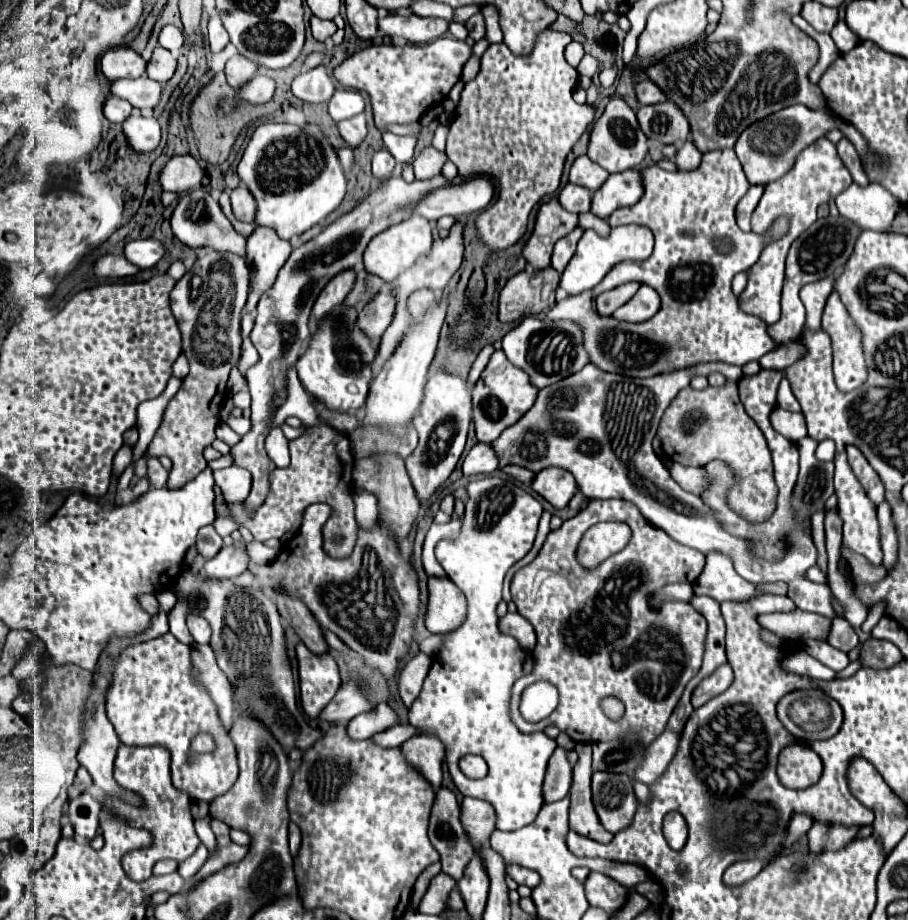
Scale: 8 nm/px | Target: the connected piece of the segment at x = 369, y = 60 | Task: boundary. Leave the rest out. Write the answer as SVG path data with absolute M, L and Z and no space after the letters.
M446 37L424 45L372 45L342 61L334 69L334 77L344 87L370 95L374 123L380 131L384 131L384 127L390 123L416 123L422 113L440 105L448 97L454 83L460 79L462 67L468 59L470 47L464 41Z

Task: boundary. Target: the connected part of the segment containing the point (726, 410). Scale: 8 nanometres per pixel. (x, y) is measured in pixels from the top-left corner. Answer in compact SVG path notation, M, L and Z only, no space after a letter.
M728 379L722 387L708 385L702 391L684 387L666 409L658 427L658 437L664 453L682 465L704 467L714 459L724 461L734 471L734 483L726 493L726 503L746 521L762 523L774 513L778 487L772 475L772 459L762 431L748 417L738 399L736 381Z

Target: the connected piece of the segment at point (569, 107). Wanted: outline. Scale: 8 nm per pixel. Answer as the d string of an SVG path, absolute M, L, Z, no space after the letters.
M546 29L538 35L534 51L526 57L516 57L504 43L490 45L480 59L480 73L474 81L464 85L460 105L454 111L454 121L446 141L448 159L458 167L460 177L494 175L496 181L500 181L496 203L488 205L476 217L478 239L494 251L514 245L526 233L532 207L544 195L552 195L558 189L566 155L594 121L594 107L578 105L572 99L572 91L578 83L578 71L564 59L564 49L570 41L572 37L568 33Z

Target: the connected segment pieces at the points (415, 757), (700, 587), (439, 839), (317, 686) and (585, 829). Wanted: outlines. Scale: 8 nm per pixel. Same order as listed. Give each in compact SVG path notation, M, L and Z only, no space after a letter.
M420 735L408 739L404 745L400 745L406 759L432 783L434 789L440 787L442 779L442 761L444 761L444 747L440 739L434 739L434 735Z
M710 551L706 555L706 567L698 575L694 583L694 593L696 595L708 595L716 601L744 601L750 599L758 593L780 593L786 595L788 585L786 583L764 583L764 585L754 585L742 579L736 571L728 555Z
M440 787L436 791L430 813L428 837L442 857L442 871L454 879L460 879L464 875L464 867L474 855L474 847L470 845L462 829L460 805L454 793L446 787Z
M304 643L296 645L298 677L300 677L300 703L310 719L330 703L340 685L338 665L330 655L314 655Z
M576 743L574 750L578 754L578 761L574 765L574 775L572 775L572 787L570 787L570 817L568 817L568 825L572 831L576 831L578 835L586 835L598 843L610 843L610 839L614 837L612 833L606 833L602 823L596 819L596 811L592 807L592 791L591 778L593 770L590 769L592 763L592 746L587 743Z

